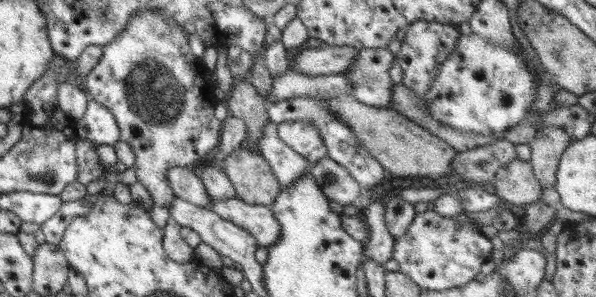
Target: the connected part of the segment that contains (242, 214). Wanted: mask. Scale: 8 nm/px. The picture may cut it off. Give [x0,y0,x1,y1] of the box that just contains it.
[209,198,281,249]

